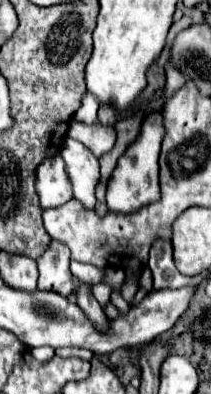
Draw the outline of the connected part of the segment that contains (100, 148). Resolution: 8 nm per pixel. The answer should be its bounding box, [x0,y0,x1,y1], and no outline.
[68,117,116,157]

